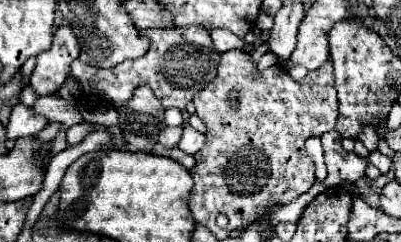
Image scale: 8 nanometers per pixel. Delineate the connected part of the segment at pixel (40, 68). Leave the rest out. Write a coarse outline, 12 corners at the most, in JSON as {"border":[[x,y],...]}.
{"border":[[57,28],[51,50],[37,56],[31,88],[55,94],[71,74],[79,42]]}

